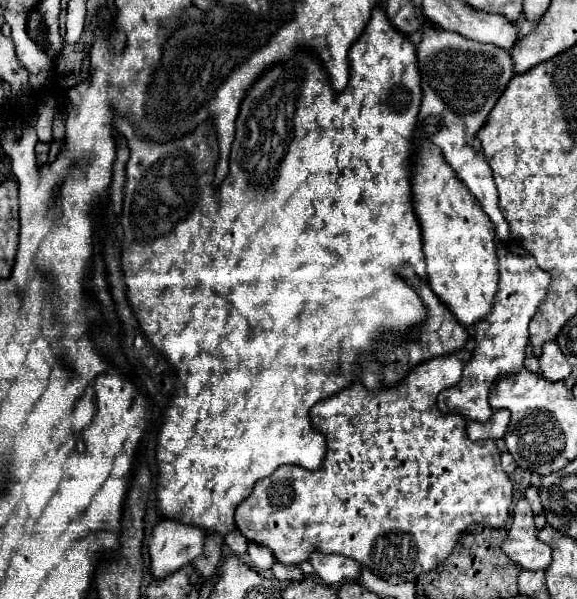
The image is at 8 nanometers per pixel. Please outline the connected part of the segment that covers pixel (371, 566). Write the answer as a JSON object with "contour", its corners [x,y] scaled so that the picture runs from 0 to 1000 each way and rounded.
{"contour":[[[799,583],[792,589],[782,593],[768,593],[768,596],[750,596],[744,603],[733,603],[730,609],[719,609],[709,626],[698,633],[698,646],[685,646],[685,649],[660,649],[660,653],[643,653],[636,649],[622,629],[615,629],[615,636],[608,636],[605,646],[591,649],[584,659],[563,666],[560,673],[549,673],[546,679],[539,679],[539,696],[542,696],[542,713],[563,726],[567,733],[567,760],[563,770],[556,776],[556,783],[549,786],[529,786],[518,780],[484,780],[473,793],[445,803],[432,836],[425,833],[411,853],[407,853],[407,873],[411,883],[428,896],[432,907],[445,907],[452,913],[463,913],[473,920],[477,933],[484,940],[494,943],[518,943],[525,937],[536,937],[536,927],[542,920],[556,920],[556,923],[577,923],[577,927],[598,927],[598,930],[612,930],[615,937],[622,937],[629,947],[636,947],[640,953],[646,953],[653,963],[667,967],[671,973],[698,973],[698,970],[719,970],[726,963],[726,957],[733,953],[747,953],[754,950],[761,940],[771,937],[771,930],[778,930],[778,923],[785,920],[795,893],[813,880],[813,876],[847,876],[847,880],[875,880],[879,866],[882,866],[882,846],[886,846],[886,820],[889,810],[879,796],[879,790],[868,780],[865,770],[865,750],[858,743],[858,736],[844,733],[844,736],[816,736],[809,730],[806,720],[806,699],[792,696],[792,693],[771,693],[757,683],[754,669],[757,659],[768,649],[778,649],[785,643],[795,639],[799,633],[799,619],[802,609],[813,603],[816,589]]]}

